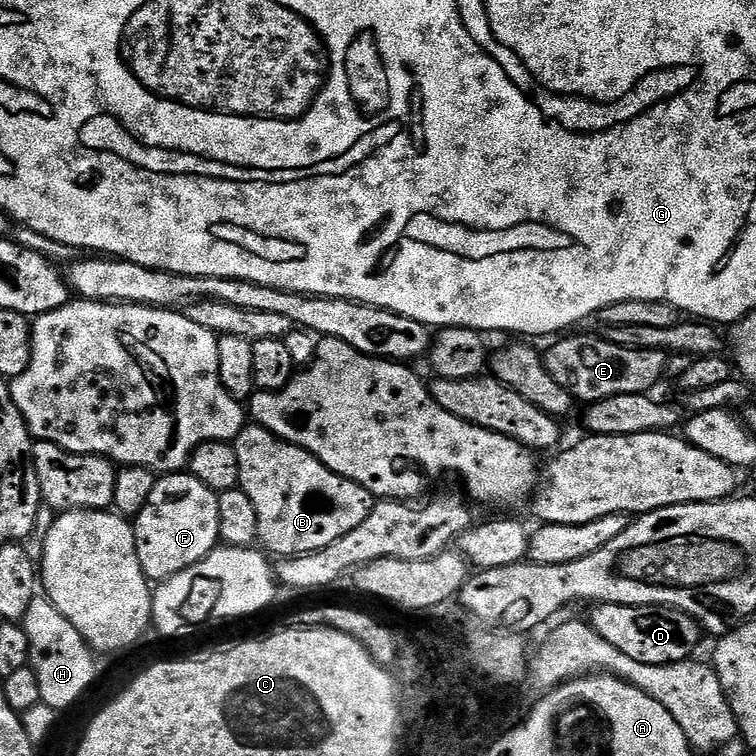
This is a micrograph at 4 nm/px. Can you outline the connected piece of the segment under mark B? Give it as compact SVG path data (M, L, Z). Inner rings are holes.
M255 422L249 423L237 434L234 447L240 471L238 487L250 498L250 502L254 502L254 510L258 510L259 543L264 543L263 551L273 557L291 558L322 550L338 542L338 538L350 534L354 526L362 526L362 522L366 522L366 518L372 513L374 497L370 490L350 478L340 476L316 456L311 456L305 448L291 444L288 440L281 440Z

